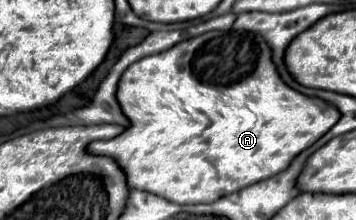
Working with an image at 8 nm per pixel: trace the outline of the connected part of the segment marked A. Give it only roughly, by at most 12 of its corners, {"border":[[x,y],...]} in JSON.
{"border":[[205,32],[133,62],[129,126],[87,152],[215,202],[339,118],[267,42]]}

